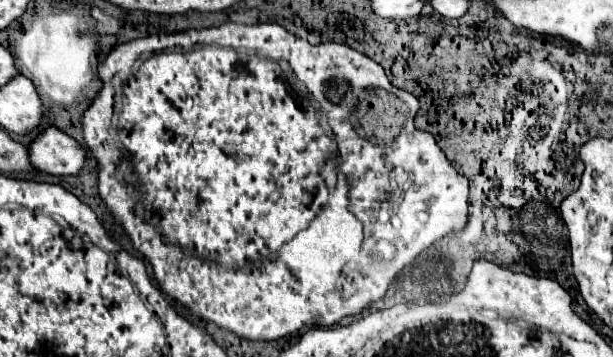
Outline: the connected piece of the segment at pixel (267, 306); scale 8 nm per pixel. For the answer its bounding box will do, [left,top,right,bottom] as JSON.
[83,21,469,341]

